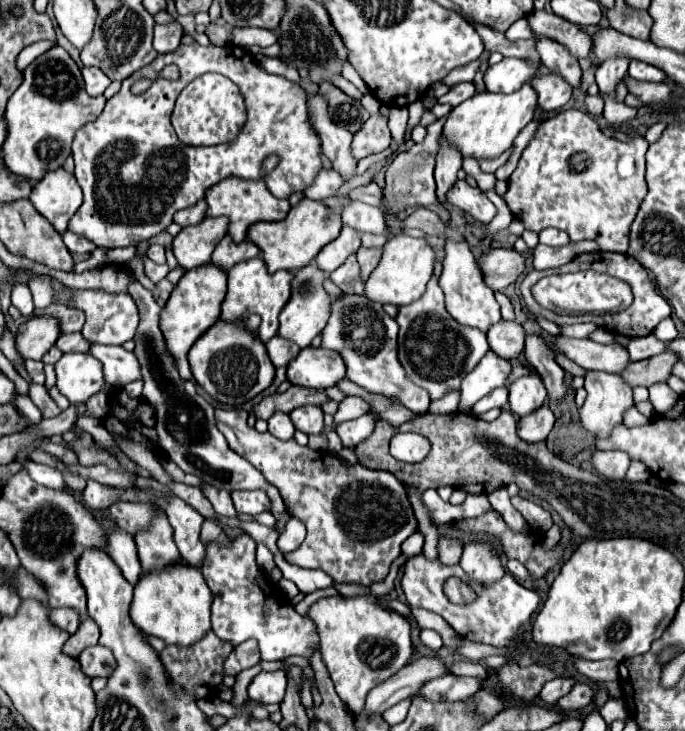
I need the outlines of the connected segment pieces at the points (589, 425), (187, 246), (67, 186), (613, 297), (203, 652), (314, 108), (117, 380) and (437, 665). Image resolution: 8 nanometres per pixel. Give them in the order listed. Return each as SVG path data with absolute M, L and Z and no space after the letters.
M587 370L585 374L587 400L581 406L581 422L595 436L609 436L621 424L623 412L633 406L631 386L619 374Z
M205 218L195 226L183 228L173 238L173 254L183 270L193 270L211 262L217 242L227 234L227 218Z
M59 168L45 174L45 178L33 188L29 200L35 210L63 234L81 204L81 188L73 174Z
M585 270L579 274L555 274L555 276L543 278L533 286L533 296L543 308L553 312L565 312L565 314L620 312L633 302L633 294L627 282L591 272L591 270Z
M207 632L207 636L199 640L199 644L193 644L191 648L179 648L179 644L169 644L159 656L177 690L187 690L187 692L193 692L195 698L203 698L203 696L209 696L211 690L223 682L223 676L225 676L223 662L231 654L231 650L233 650L233 644L219 640L213 632Z
M307 92L307 110L311 114L313 128L321 138L323 154L333 162L339 174L353 174L357 166L357 160L351 156L353 134L331 120L327 112L327 100L319 92L317 94Z
M91 344L91 354L101 360L103 374L109 386L123 388L131 380L143 380L139 360L135 352L127 351L121 346L103 346L103 344Z
M423 656L407 664L401 672L397 672L387 682L373 688L365 702L365 712L383 714L393 704L411 698L427 680L435 680L439 676L449 674L447 664L439 656Z

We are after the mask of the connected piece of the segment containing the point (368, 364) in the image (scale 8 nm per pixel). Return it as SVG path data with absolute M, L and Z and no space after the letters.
M347 294L333 300L331 318L323 330L323 348L337 350L347 366L347 378L369 392L385 394L387 398L397 398L403 406L417 414L425 414L429 406L429 394L417 384L407 380L403 366L397 358L397 322L383 312L383 306L371 302L365 294Z

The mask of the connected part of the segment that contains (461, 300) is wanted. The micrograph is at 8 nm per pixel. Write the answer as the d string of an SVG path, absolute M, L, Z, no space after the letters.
M447 238L445 240L445 260L443 260L443 272L441 272L441 280L439 286L445 292L445 306L447 312L463 326L473 326L479 328L481 332L487 332L491 324L501 320L499 314L499 304L493 296L493 290L483 282L481 270L467 246L465 240L453 240Z

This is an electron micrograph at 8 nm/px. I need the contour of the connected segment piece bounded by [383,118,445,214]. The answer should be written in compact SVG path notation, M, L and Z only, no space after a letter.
M445 118L435 120L433 124L427 126L427 136L421 144L411 146L405 152L399 152L395 156L395 160L389 164L387 172L385 172L385 202L383 202L383 210L385 212L401 212L407 206L431 206L437 204L437 196L435 196L435 180L433 180L433 168L435 168L435 156L439 150L439 136L441 136L441 128L445 124Z

